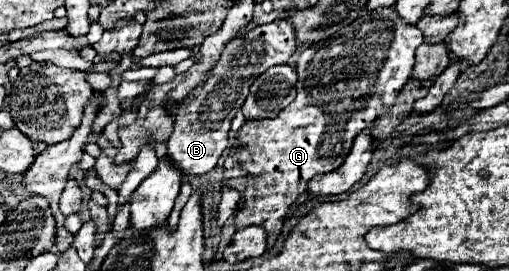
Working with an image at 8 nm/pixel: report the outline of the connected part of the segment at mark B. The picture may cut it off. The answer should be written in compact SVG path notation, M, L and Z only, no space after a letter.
M275 20L271 24L257 26L249 34L237 38L237 42L241 42L237 44L237 50L229 50L227 42L217 66L211 70L213 78L205 78L183 102L171 106L169 110L169 114L175 118L175 128L167 142L167 158L185 176L201 176L217 166L217 160L227 148L231 120L237 116L245 98L249 96L249 86L267 68L275 64L287 64L297 50L295 30L287 20Z

